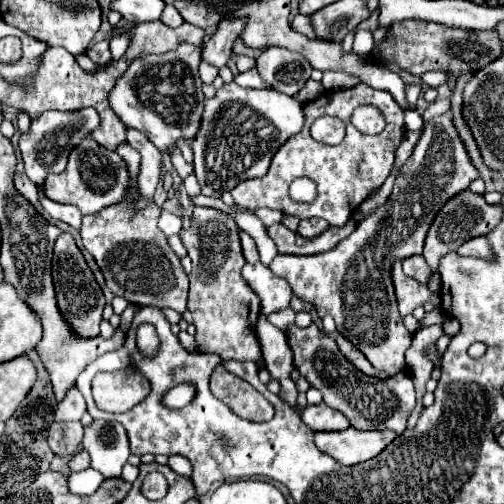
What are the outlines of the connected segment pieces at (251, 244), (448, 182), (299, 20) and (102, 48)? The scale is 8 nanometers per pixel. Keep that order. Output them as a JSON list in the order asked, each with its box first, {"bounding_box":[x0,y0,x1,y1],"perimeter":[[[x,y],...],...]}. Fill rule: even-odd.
[{"bounding_box":[241,230,257,262],"perimeter":[[[241,230],[241,248],[243,248],[243,256],[245,256],[245,260],[247,262],[257,262],[257,246],[255,246],[255,240],[247,234],[247,232],[243,232]]]},{"bounding_box":[273,112,479,376],"perimeter":[[[445,112],[443,116],[435,116],[429,122],[423,124],[421,138],[417,146],[413,148],[413,154],[405,162],[399,182],[395,182],[395,188],[391,192],[391,200],[379,208],[379,212],[363,218],[355,232],[339,242],[333,250],[323,252],[323,254],[313,254],[313,256],[291,256],[291,254],[277,254],[273,260],[273,272],[281,278],[285,278],[293,292],[301,298],[311,302],[319,316],[331,314],[335,318],[337,330],[355,346],[359,348],[365,358],[381,372],[387,376],[393,376],[397,372],[405,370],[405,350],[411,346],[411,334],[403,326],[403,318],[399,316],[397,310],[397,300],[391,284],[391,264],[393,260],[403,260],[413,254],[423,252],[423,240],[427,234],[427,228],[431,226],[431,220],[435,218],[435,212],[457,192],[469,188],[471,180],[479,178],[477,168],[473,166],[465,144],[461,142],[455,126],[453,126],[453,116],[451,112]]]},{"bounding_box":[291,14,315,38],"perimeter":[[[301,14],[295,16],[295,20],[291,22],[291,28],[293,28],[295,32],[299,32],[299,34],[305,34],[307,38],[315,38],[315,30],[313,30],[313,26],[311,26],[311,20],[305,18],[305,16],[301,16]]]},{"bounding_box":[87,42,111,64],"perimeter":[[[97,42],[87,50],[87,56],[95,62],[95,64],[107,64],[111,60],[109,54],[109,42]]]}]

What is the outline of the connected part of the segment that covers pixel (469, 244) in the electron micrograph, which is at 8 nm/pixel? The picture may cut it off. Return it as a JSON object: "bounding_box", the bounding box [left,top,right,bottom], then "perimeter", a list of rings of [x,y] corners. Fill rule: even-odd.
{"bounding_box":[457,236,491,258],"perimeter":[[[477,236],[477,238],[467,240],[463,246],[459,246],[457,254],[461,254],[461,256],[491,258],[491,250],[489,250],[489,244],[487,244],[487,238],[485,236]]]}

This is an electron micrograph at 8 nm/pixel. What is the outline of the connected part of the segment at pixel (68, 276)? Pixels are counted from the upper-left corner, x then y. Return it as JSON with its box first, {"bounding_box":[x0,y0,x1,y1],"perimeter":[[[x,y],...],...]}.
{"bounding_box":[53,232,105,336],"perimeter":[[[63,232],[55,242],[53,284],[55,284],[55,292],[57,292],[59,310],[63,312],[63,316],[67,316],[67,322],[79,332],[79,336],[97,336],[101,312],[105,306],[105,296],[103,296],[101,286],[97,284],[93,272],[89,270],[81,250],[77,248],[73,236],[67,232]]]}

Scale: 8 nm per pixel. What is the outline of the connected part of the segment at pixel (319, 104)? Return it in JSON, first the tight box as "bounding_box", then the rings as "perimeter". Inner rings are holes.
{"bounding_box":[231,84,405,226],"perimeter":[[[357,84],[355,88],[349,88],[349,90],[337,90],[337,92],[327,90],[327,94],[321,94],[319,98],[303,104],[303,114],[305,114],[303,130],[297,136],[291,136],[279,148],[279,152],[271,160],[269,172],[263,178],[245,180],[245,182],[237,184],[231,190],[231,194],[233,194],[235,202],[243,208],[251,208],[251,210],[275,208],[283,214],[291,214],[301,220],[323,218],[331,226],[345,226],[347,220],[351,218],[351,214],[357,210],[357,206],[369,196],[369,192],[379,188],[385,182],[385,178],[391,174],[391,168],[395,162],[395,150],[401,144],[403,134],[405,134],[403,110],[399,108],[399,104],[395,104],[395,100],[389,92],[375,90],[367,84]],[[359,104],[373,104],[385,114],[387,126],[379,136],[361,134],[355,126],[349,124],[349,118]],[[325,114],[337,116],[347,124],[345,140],[339,146],[327,146],[327,144],[315,142],[309,136],[309,126],[313,124],[313,120],[317,120],[319,116],[325,116]],[[301,176],[311,178],[317,184],[317,198],[311,204],[295,202],[289,196],[289,184]]]}

